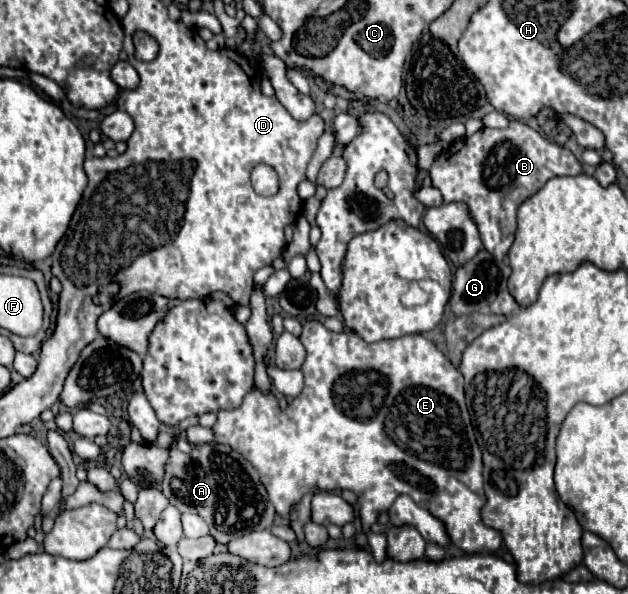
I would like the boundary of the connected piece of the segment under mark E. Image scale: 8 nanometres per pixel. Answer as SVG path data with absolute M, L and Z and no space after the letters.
M308 320L302 324L302 334L300 340L306 348L306 362L304 362L304 390L300 392L300 396L296 396L286 410L282 410L278 406L278 400L274 396L274 392L262 392L260 388L252 388L252 392L248 392L248 396L244 398L240 408L232 408L232 410L220 410L218 412L218 420L212 426L214 432L214 440L218 444L226 444L232 450L240 452L258 472L260 482L264 484L268 498L272 500L276 514L282 518L290 518L294 506L302 500L302 496L306 492L318 492L318 490L326 490L326 492L334 492L334 490L352 490L358 494L360 498L360 520L364 526L364 532L368 532L370 524L376 522L378 514L382 510L388 510L392 506L392 502L396 500L396 496L400 494L408 494L420 508L428 510L432 516L436 516L448 532L448 538L452 540L452 544L456 544L460 550L464 552L496 552L502 546L502 534L494 528L488 528L482 522L482 506L486 504L486 496L484 496L484 486L482 486L482 452L480 446L476 442L474 436L474 428L472 428L472 420L466 408L466 400L464 400L464 380L462 380L462 390L460 390L460 372L458 368L452 366L452 362L436 348L436 344L428 338L424 338L422 334L412 334L412 336L402 336L396 340L380 340L380 342L364 342L360 336L356 336L356 332L330 332L324 328L322 322L318 320Z

